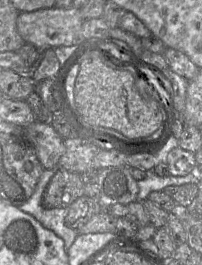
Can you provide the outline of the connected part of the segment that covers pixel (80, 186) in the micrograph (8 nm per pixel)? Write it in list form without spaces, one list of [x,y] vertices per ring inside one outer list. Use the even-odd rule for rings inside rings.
[[[57,168],[42,198],[47,208],[68,207],[84,195],[84,184],[80,174]]]

